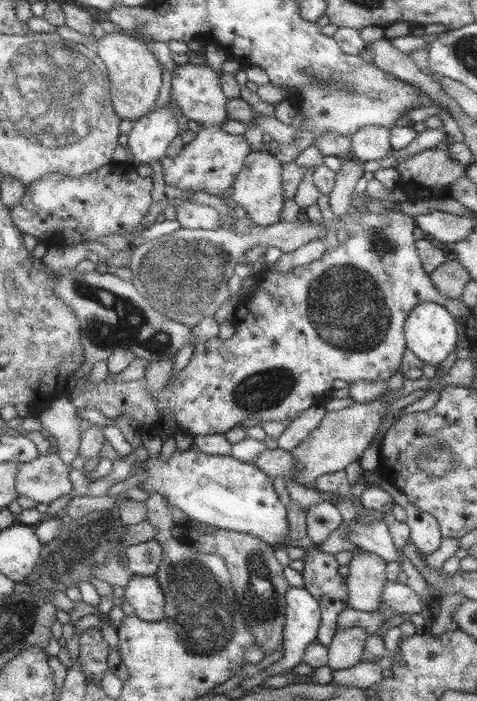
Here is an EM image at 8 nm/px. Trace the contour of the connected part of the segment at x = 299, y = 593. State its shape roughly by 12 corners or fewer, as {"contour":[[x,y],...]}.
{"contour":[[303,587],[285,594],[281,674],[302,662],[317,640],[321,610]]}

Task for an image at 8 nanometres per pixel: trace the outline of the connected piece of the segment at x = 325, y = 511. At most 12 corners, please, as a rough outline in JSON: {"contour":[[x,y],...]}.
{"contour":[[330,502],[306,509],[306,541],[321,544],[339,526]]}

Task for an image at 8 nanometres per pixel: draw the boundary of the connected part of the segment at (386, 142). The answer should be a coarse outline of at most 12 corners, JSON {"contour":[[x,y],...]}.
{"contour":[[364,126],[350,134],[361,163],[386,156],[390,129]]}

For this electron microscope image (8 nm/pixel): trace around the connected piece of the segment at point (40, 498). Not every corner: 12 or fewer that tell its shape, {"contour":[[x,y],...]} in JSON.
{"contour":[[51,454],[21,464],[17,492],[49,505],[71,493],[71,469]]}

